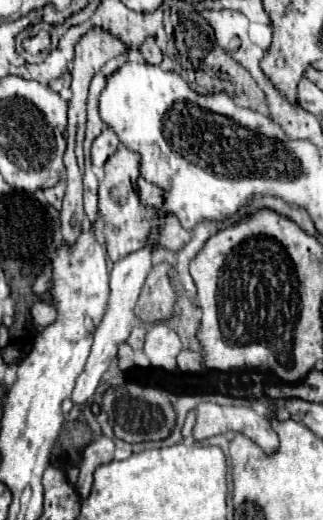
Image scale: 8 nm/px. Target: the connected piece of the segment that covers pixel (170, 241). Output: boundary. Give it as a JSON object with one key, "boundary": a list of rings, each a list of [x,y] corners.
{"boundary":[[[161,217],[161,221],[165,221],[165,233],[161,233],[159,247],[179,251],[181,245],[185,245],[191,239],[191,233],[183,229],[175,217]]]}

